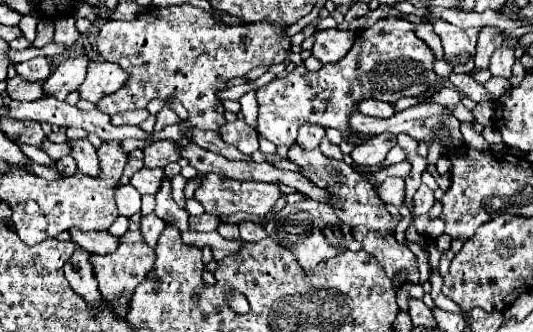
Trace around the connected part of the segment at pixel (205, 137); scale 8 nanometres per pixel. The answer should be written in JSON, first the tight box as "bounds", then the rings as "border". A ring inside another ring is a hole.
{"bounds":[192,130,252,162],"border":[[[192,130],[192,140],[194,140],[198,146],[206,148],[206,150],[212,150],[212,152],[216,152],[216,154],[226,156],[228,160],[246,160],[246,162],[250,162],[250,160],[252,160],[250,156],[242,154],[240,150],[236,150],[236,146],[232,146],[232,144],[224,142],[224,140],[220,138],[220,134],[218,134],[218,132]]]}

